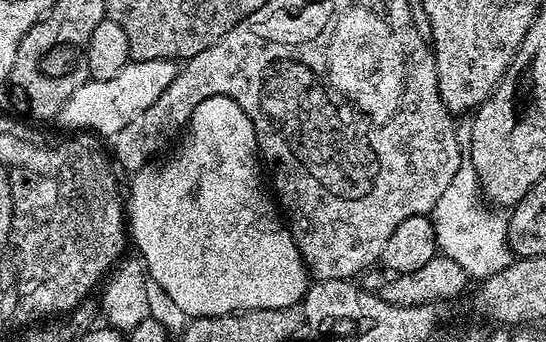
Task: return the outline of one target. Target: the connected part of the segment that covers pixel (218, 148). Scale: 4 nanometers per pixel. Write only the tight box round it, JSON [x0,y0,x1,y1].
[127,97,311,319]

